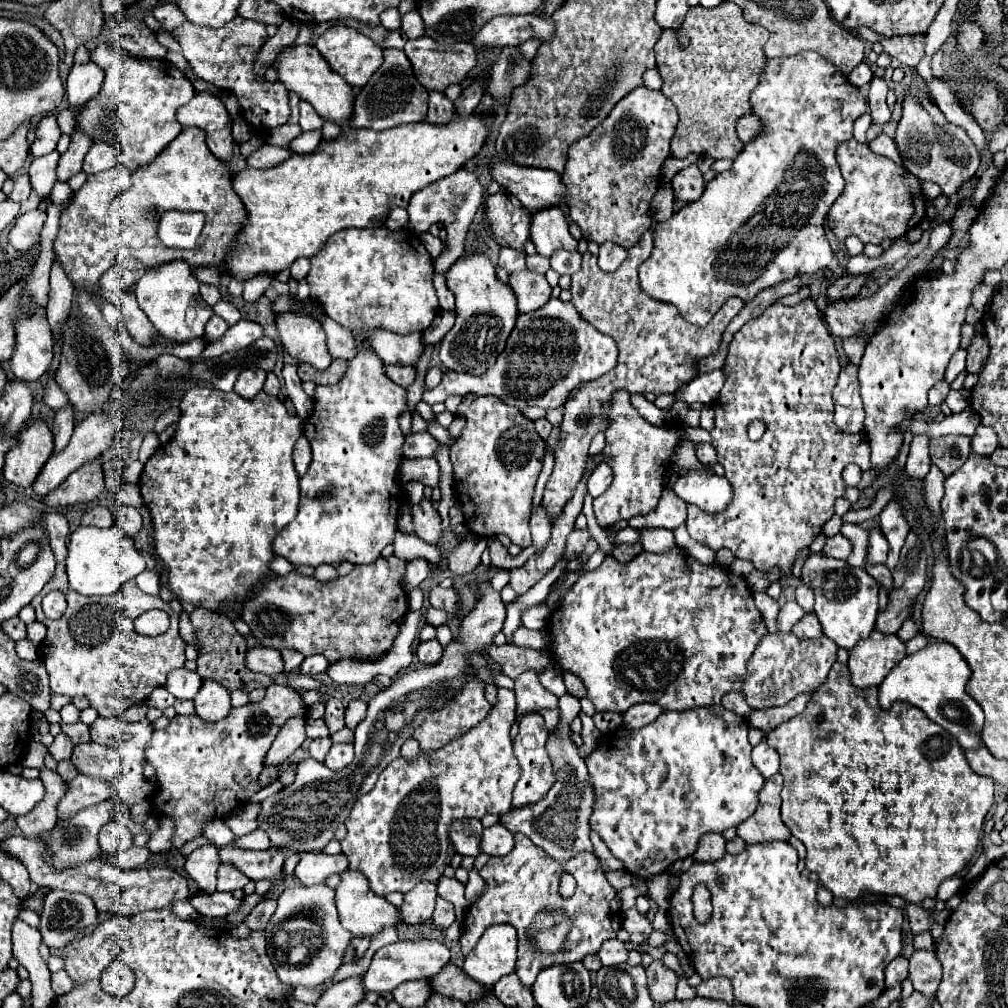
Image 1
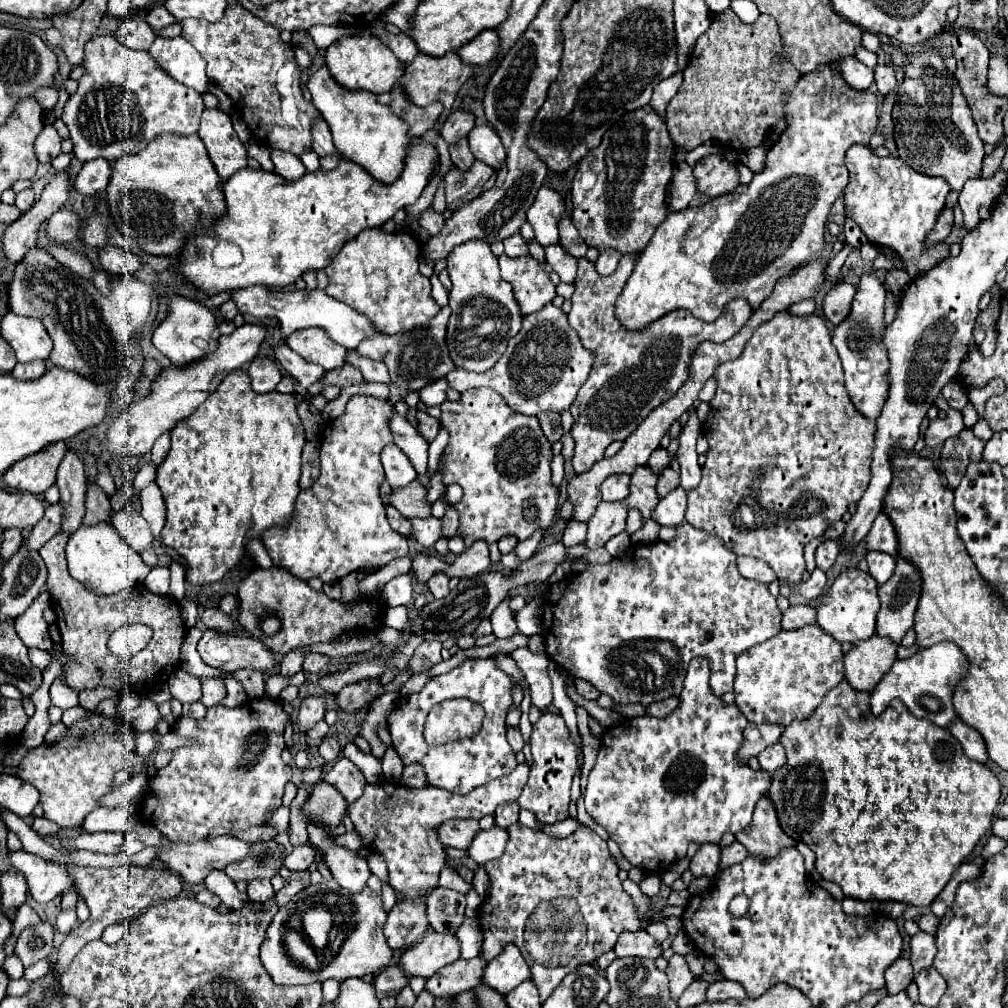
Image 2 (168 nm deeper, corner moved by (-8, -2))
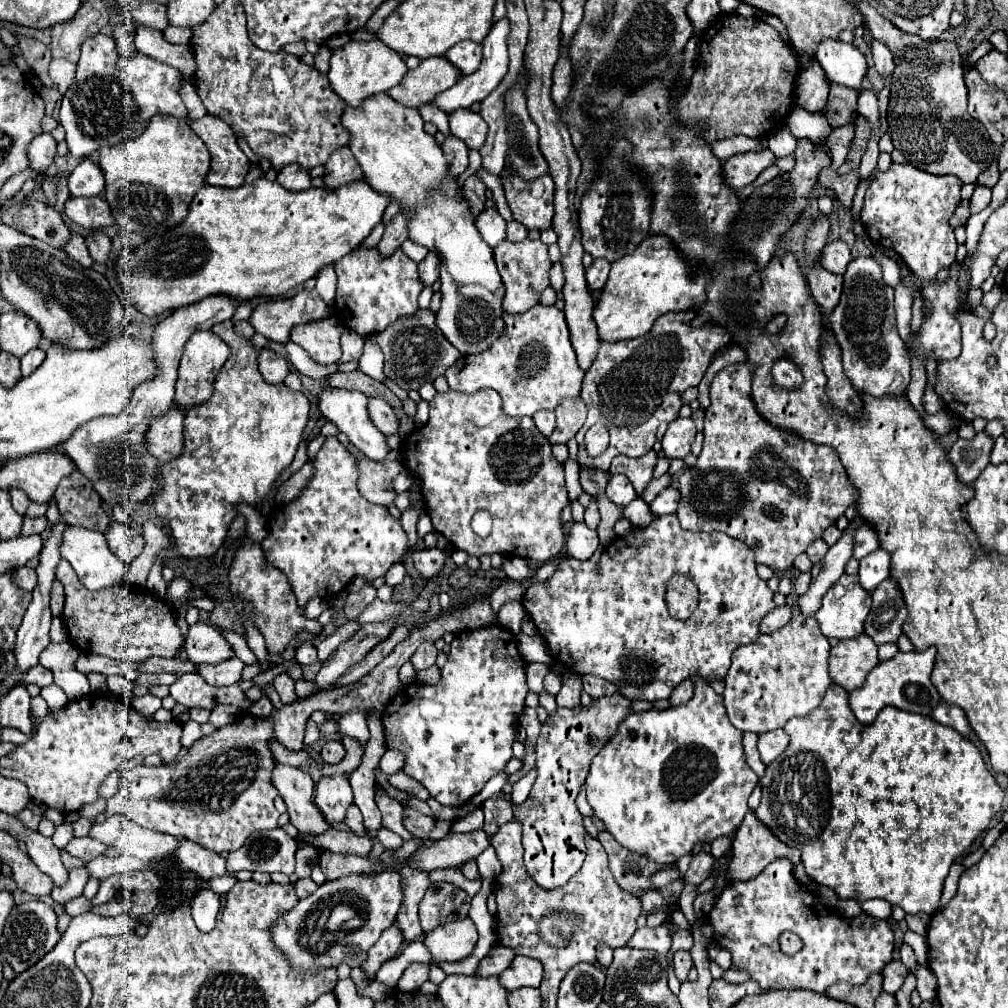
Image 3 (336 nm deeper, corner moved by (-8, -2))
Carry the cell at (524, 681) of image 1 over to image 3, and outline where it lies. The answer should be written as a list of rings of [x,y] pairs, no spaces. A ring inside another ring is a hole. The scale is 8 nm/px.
[[[547,673],[543,685],[545,685],[545,691],[547,691],[547,693],[557,695],[559,689],[561,689],[561,677],[557,677],[557,675],[553,675],[553,673]]]

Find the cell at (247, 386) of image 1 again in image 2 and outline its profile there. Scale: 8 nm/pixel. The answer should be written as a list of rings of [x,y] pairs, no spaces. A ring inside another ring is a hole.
[[[256,356],[249,365],[247,370],[253,389],[257,393],[265,393],[265,391],[273,391],[277,387],[277,383],[281,381],[281,371],[275,361],[269,357]]]

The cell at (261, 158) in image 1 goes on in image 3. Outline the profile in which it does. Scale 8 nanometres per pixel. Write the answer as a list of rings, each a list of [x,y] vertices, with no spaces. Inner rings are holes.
[[[295,163],[283,167],[283,171],[279,171],[279,175],[277,175],[277,181],[291,191],[303,191],[303,189],[311,187],[309,173],[303,171],[303,167],[299,167]]]

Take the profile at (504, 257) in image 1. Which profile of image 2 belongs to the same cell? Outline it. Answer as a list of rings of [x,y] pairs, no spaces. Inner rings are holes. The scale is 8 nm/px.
[[[515,233],[515,235],[507,237],[503,243],[505,243],[505,253],[507,255],[511,255],[511,257],[515,257],[515,255],[527,255],[527,243],[521,237],[521,233]]]

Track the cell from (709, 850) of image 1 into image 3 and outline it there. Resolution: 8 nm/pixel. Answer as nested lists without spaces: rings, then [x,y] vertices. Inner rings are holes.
[[[697,853],[685,873],[685,883],[701,885],[711,875],[713,865],[715,865],[715,857],[711,853]]]

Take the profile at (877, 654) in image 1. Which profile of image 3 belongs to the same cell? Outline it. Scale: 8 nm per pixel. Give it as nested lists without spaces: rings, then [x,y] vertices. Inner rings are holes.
[[[861,635],[855,639],[843,639],[831,649],[829,671],[833,683],[847,691],[855,691],[865,683],[869,671],[873,671],[877,663],[877,645],[871,641],[871,637]]]

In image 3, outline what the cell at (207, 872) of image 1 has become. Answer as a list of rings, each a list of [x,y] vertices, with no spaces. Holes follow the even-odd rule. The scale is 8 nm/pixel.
[[[223,875],[223,877],[213,877],[213,879],[209,879],[207,881],[207,887],[211,889],[211,891],[215,891],[217,895],[227,895],[227,891],[235,885],[235,877],[233,875]]]

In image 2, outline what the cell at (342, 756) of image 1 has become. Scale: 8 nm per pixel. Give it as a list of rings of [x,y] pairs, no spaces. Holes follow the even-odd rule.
[[[339,757],[337,763],[327,771],[323,781],[333,785],[343,795],[347,805],[351,805],[355,799],[359,799],[363,795],[363,787],[365,787],[363,773],[347,757]]]

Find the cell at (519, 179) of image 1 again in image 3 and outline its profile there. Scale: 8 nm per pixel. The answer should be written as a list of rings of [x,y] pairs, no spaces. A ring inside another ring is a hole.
[[[459,109],[449,115],[451,133],[467,143],[469,149],[481,149],[487,137],[487,123],[471,109]]]

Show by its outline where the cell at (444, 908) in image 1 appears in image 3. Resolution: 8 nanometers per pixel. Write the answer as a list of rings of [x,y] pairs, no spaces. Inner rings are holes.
[[[433,883],[419,903],[419,919],[423,931],[427,933],[443,923],[465,919],[469,903],[471,897],[463,889],[451,883]]]

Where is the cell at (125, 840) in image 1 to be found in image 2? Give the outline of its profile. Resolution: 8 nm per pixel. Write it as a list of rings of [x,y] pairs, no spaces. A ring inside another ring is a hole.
[[[115,831],[115,833],[81,833],[77,837],[61,837],[59,841],[67,851],[87,849],[87,851],[95,851],[95,853],[117,855],[125,841],[125,833],[119,833],[119,831]]]

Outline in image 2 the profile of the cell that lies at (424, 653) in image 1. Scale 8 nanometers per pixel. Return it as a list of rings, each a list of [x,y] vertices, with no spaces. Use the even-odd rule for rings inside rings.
[[[423,641],[411,661],[409,661],[409,669],[411,669],[411,675],[417,675],[417,673],[423,673],[427,669],[431,669],[433,665],[437,665],[441,661],[441,643],[435,643],[435,641]]]

